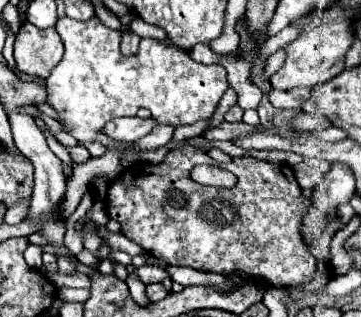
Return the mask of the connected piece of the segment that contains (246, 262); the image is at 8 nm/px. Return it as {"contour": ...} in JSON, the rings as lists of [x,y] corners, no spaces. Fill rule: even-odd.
{"contour":[[[180,147],[170,151],[162,163],[136,163],[124,169],[124,173],[114,179],[108,187],[106,213],[120,223],[120,233],[130,241],[138,243],[150,255],[170,263],[192,267],[200,271],[242,271],[252,279],[272,285],[298,285],[312,279],[320,261],[314,257],[312,247],[302,241],[300,225],[304,213],[310,209],[310,199],[304,199],[292,169],[286,163],[268,163],[254,157],[232,159],[230,163],[216,163],[208,153],[194,147]],[[196,163],[218,165],[232,171],[238,177],[234,189],[202,187],[190,179],[190,169]]]}

